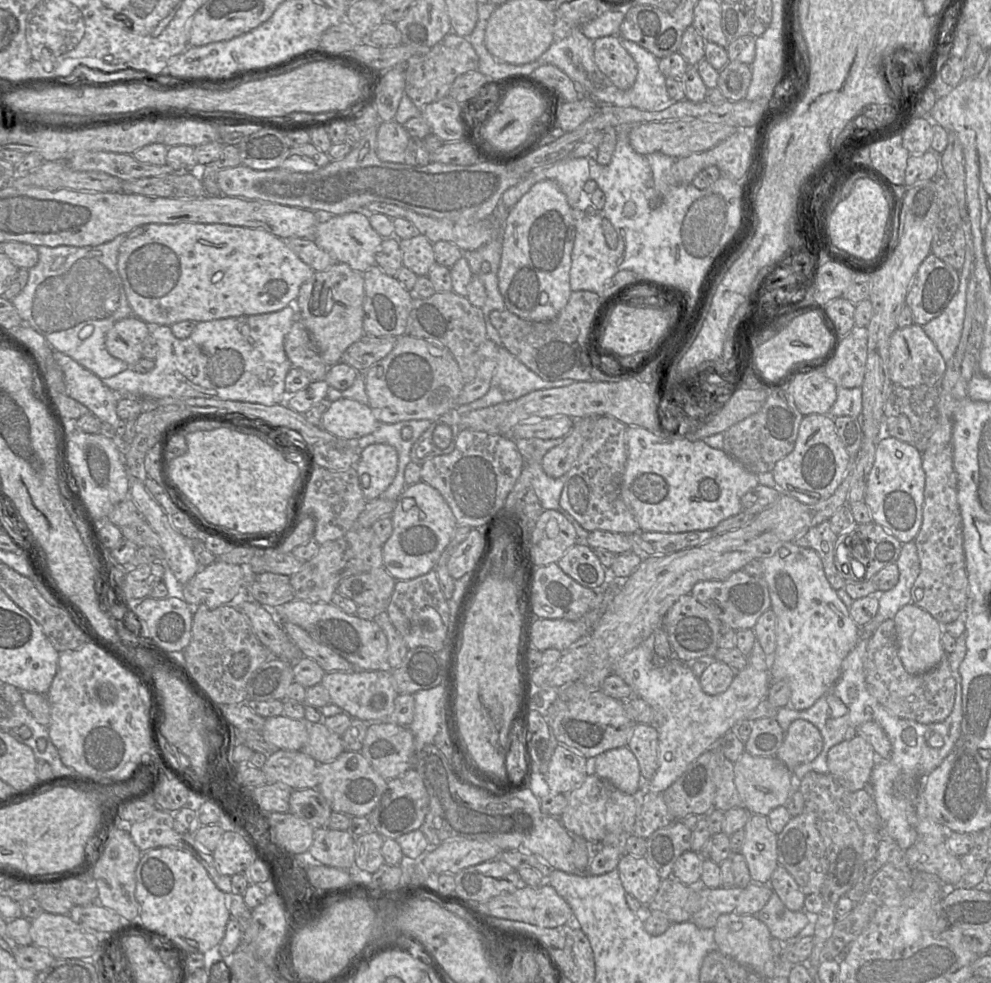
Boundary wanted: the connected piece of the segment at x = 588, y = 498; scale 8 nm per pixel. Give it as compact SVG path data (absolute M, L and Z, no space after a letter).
M612 416L598 417L578 458L566 473L559 504L588 532L605 530L632 534L642 531L621 494L622 477L627 461L627 427L625 423Z

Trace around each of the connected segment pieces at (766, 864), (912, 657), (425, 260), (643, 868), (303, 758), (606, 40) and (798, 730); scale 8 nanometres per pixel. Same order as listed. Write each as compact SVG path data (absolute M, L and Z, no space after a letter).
M751 815L745 827L744 856L752 882L769 883L778 866L777 835L771 830L766 816Z
M909 603L894 617L898 638L898 656L910 675L921 675L934 669L947 654L942 646L943 626L927 611Z
M417 233L409 239L399 241L402 263L417 276L427 276L436 264L433 244L423 235Z
M624 853L617 870L626 893L631 894L642 905L648 905L654 899L662 880L645 857Z
M278 749L267 757L261 769L268 783L280 782L292 789L317 788L320 783L319 764L303 751Z
M617 35L596 38L593 49L596 65L617 88L627 90L634 84L637 64L620 44Z
M796 719L784 733L776 758L793 773L796 767L812 762L822 749L823 738L818 728L804 719Z

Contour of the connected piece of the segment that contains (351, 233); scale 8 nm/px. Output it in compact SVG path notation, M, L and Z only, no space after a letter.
M365 210L333 215L325 222L319 222L313 241L326 251L335 263L347 264L352 270L364 273L375 264L375 254L383 238L372 228Z

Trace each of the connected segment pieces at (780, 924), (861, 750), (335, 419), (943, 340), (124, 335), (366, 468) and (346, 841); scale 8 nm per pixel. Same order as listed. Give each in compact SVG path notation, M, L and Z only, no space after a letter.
M774 891L766 905L754 916L768 927L771 937L780 941L794 937L809 923L805 910L789 910Z
M859 734L851 740L833 746L827 756L831 776L850 792L864 789L869 785L876 762L877 753Z
M340 398L334 402L328 399L328 409L321 418L321 427L330 434L346 440L358 440L366 436L379 426L380 422L367 404L349 398Z
M965 246L965 261L959 271L957 293L938 317L922 326L946 363L953 357L960 342L966 312L967 287L971 274L973 274L973 250Z
M133 314L117 321L107 332L105 347L115 358L134 365L142 358L143 342L151 326Z
M371 444L360 450L360 456L355 465L355 469L359 477L363 474L370 476L370 485L362 489L366 501L377 499L395 479L398 470L398 453L389 444Z
M316 828L308 852L323 865L348 869L355 863L355 837L347 830Z

